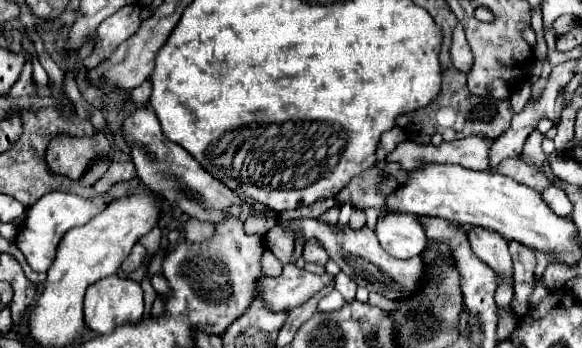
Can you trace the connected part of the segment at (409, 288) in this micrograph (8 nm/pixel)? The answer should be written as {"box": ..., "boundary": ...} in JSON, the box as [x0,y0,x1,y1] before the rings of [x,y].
{"box":[276,215,424,299],"boundary":[[[276,215],[276,223],[280,227],[284,227],[288,233],[292,233],[294,243],[298,239],[304,239],[304,243],[308,243],[310,239],[318,241],[324,247],[324,251],[328,253],[328,257],[342,269],[342,273],[352,277],[360,287],[364,287],[368,291],[378,291],[388,299],[402,299],[404,295],[412,295],[412,291],[416,291],[416,283],[420,283],[420,275],[424,273],[420,257],[396,259],[396,257],[384,253],[374,231],[370,231],[366,225],[362,229],[350,229],[350,225],[340,229],[338,225],[330,225],[320,219],[284,221],[278,215]]]}

